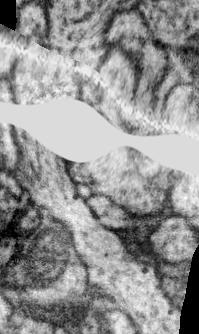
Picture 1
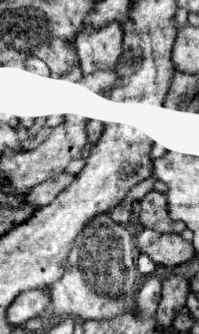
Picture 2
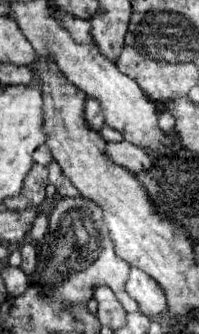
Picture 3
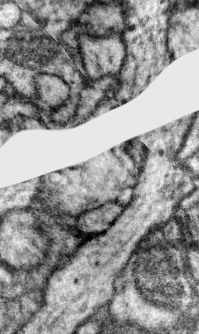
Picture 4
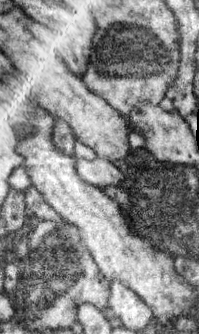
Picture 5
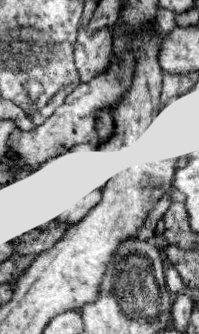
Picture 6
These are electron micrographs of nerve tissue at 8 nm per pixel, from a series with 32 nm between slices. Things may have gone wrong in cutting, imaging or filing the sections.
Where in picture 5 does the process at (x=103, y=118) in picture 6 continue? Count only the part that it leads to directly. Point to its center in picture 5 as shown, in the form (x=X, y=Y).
(x=64, y=139)

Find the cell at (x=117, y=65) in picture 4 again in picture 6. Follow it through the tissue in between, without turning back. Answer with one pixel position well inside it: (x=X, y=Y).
(x=92, y=52)

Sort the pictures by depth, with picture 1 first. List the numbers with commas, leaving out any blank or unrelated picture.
1, 4, 2, 6, 3, 5

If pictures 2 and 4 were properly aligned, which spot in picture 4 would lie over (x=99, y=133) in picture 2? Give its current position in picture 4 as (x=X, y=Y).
(x=145, y=157)

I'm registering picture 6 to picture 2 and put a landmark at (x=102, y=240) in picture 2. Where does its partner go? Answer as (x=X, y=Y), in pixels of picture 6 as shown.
(x=133, y=262)

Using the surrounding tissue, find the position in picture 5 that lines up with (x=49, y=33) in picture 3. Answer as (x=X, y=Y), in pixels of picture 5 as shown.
(x=26, y=48)

